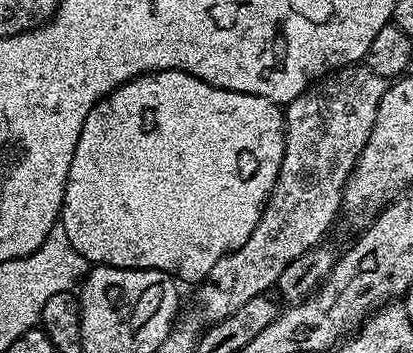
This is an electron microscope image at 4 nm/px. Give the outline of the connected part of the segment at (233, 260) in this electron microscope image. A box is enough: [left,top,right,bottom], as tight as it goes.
[196,64,387,323]

